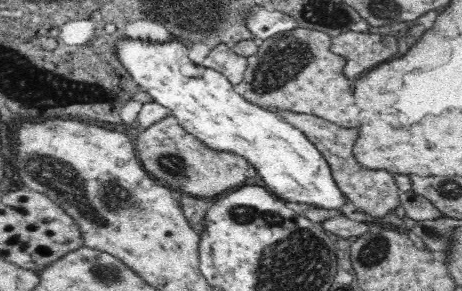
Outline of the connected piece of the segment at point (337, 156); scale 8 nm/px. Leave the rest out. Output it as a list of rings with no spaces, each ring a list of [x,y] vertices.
[[[278,110],[276,114],[300,130],[308,141],[324,155],[337,187],[359,211],[367,212],[373,217],[383,217],[400,206],[399,194],[401,191],[396,186],[394,175],[384,170],[369,170],[360,166],[358,160],[354,158],[353,147],[358,138],[358,132],[354,128],[341,128],[318,116],[297,114],[288,110]]]

